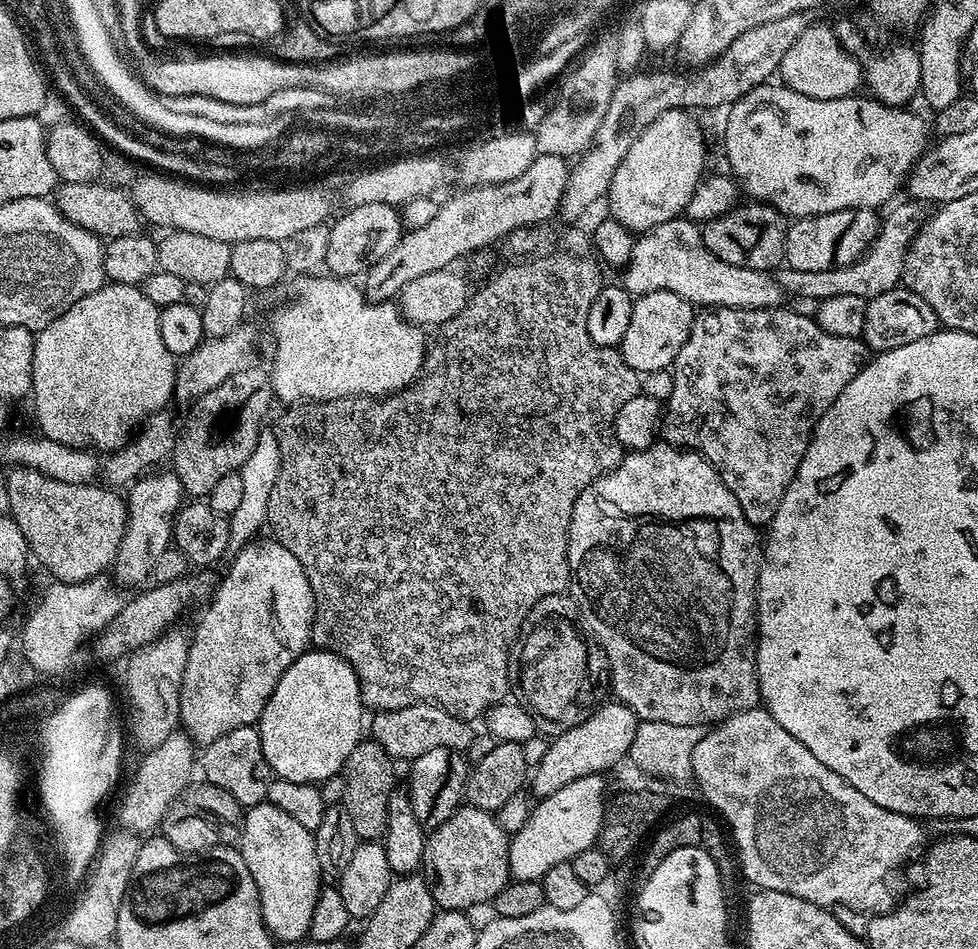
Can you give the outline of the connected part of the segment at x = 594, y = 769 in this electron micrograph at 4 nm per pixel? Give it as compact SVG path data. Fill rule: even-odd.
M611 703L605 708L597 707L581 724L561 732L549 743L542 762L534 765L530 772L533 797L543 798L554 794L578 778L607 773L607 768L614 767L623 756L625 759L631 753L638 717L626 705Z

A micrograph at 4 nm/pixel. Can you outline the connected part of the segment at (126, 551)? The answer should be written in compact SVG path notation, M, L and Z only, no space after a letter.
M152 470L140 476L135 483L127 489L126 503L128 505L128 525L124 527L124 537L116 551L114 561L114 573L116 572L115 583L117 584L140 584L151 577L154 562L158 562L158 557L172 544L172 522L177 512L182 507L182 499L185 495L184 487L180 485L180 479L176 477L175 471L158 472L162 470Z

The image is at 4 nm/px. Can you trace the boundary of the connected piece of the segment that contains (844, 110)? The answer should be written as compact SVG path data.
M769 82L766 84L760 84L754 90L750 90L747 92L741 100L737 100L735 104L731 105L727 109L726 115L728 115L728 121L724 124L724 156L728 159L728 164L732 169L730 169L731 175L735 177L738 181L743 195L745 197L751 198L753 201L762 203L762 204L770 204L773 208L778 209L778 211L783 214L783 216L787 216L789 218L803 218L805 216L825 216L826 214L830 214L831 212L837 212L838 210L846 210L847 208L870 208L873 210L880 210L880 207L883 206L884 203L887 202L888 199L891 198L892 195L896 192L896 187L903 185L905 181L907 181L908 174L911 172L912 167L918 163L921 156L924 155L926 149L929 147L930 139L928 140L928 132L930 136L930 128L924 125L924 120L920 116L915 116L914 113L908 112L907 107L901 106L895 108L894 106L890 106L889 104L883 104L881 100L877 100L873 98L871 95L863 94L864 96L860 96L861 94L853 94L850 96L843 96L842 98L830 98L829 100L819 100L818 98L810 98L806 94L798 94L794 90L790 90L789 88L785 88L783 83L780 82Z

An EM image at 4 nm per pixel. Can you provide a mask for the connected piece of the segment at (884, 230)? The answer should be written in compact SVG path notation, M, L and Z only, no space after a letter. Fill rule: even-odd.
M907 203L898 205L885 220L883 217L879 221L876 239L853 264L826 270L794 270L784 266L775 273L774 279L785 294L797 292L802 299L812 300L811 302L838 298L841 294L854 294L867 302L878 298L878 294L886 294L886 290L895 288L901 283L908 247L926 219L926 208L923 203Z

